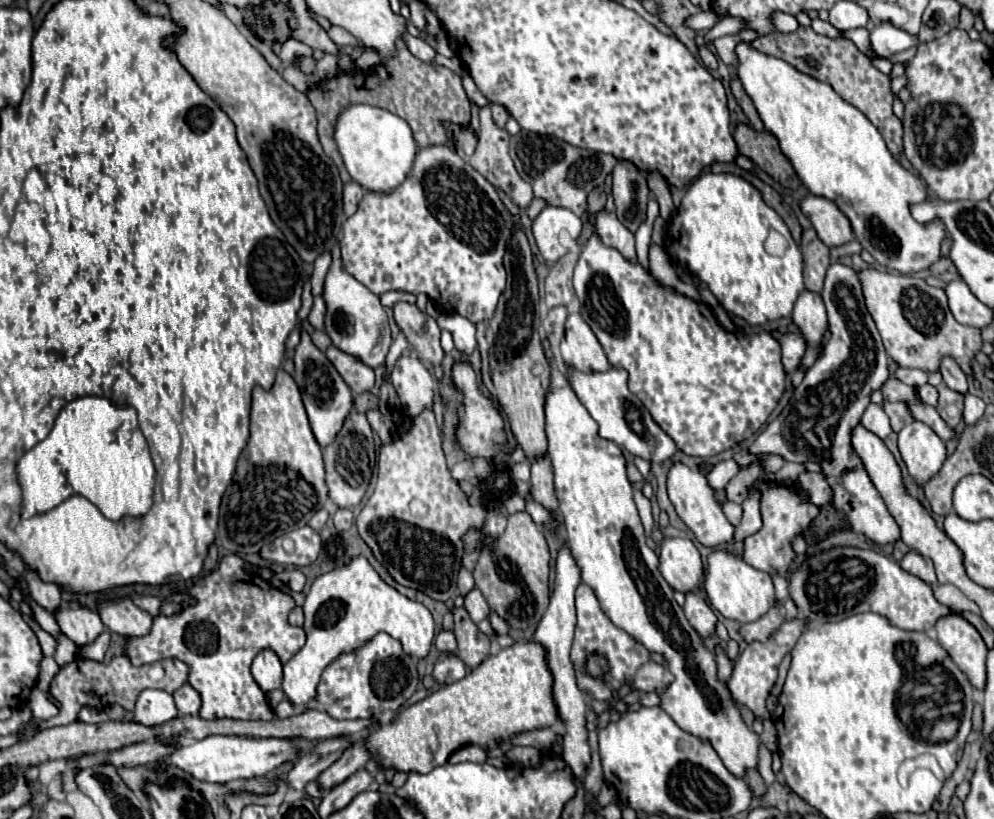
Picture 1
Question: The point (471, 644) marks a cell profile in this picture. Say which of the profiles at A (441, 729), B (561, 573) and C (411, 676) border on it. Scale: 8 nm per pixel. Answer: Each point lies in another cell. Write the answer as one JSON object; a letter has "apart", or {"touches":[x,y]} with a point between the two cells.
{"A":{"touches":[480,663]},"B":"apart","C":"apart"}

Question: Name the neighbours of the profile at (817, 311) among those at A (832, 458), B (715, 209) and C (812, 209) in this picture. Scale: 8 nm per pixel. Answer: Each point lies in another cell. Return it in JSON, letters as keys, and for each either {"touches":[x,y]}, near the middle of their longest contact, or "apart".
{"A":{"touches":[825,309]},"B":{"touches":[794,302]},"C":"apart"}

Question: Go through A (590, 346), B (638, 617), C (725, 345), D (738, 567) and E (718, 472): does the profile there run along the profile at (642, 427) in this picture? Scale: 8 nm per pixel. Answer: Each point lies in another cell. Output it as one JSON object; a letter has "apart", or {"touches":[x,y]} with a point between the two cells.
{"A":{"touches":[588,371]},"B":{"touches":[589,414]},"C":{"touches":[646,407]},"D":"apart","E":"apart"}

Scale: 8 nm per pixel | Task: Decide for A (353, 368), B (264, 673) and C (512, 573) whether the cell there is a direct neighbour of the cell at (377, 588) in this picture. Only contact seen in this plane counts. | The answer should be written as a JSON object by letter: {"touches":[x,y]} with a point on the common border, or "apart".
{"A":"apart","B":{"touches":[281,674]},"C":"apart"}

